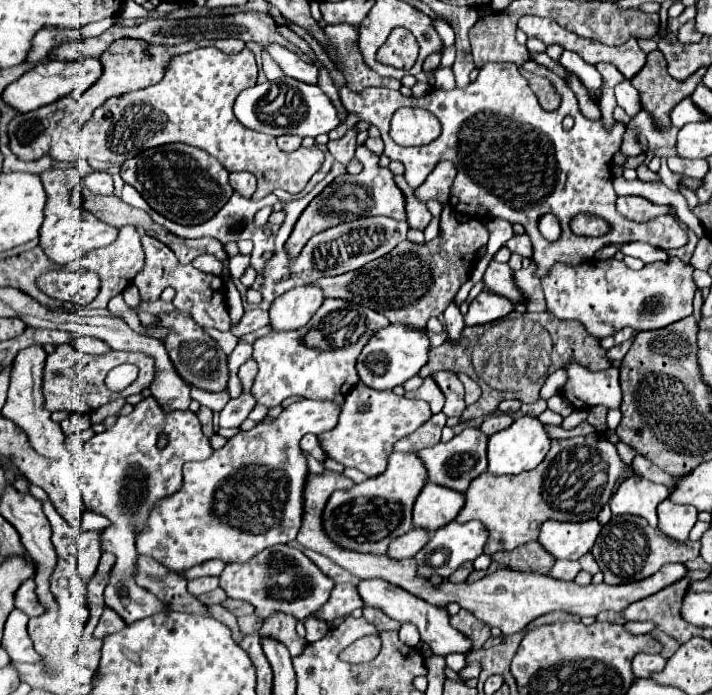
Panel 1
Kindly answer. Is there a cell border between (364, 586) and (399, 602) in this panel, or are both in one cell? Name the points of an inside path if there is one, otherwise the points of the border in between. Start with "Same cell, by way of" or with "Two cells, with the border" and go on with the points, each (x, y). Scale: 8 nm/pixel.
Same cell, by way of (381, 595)

